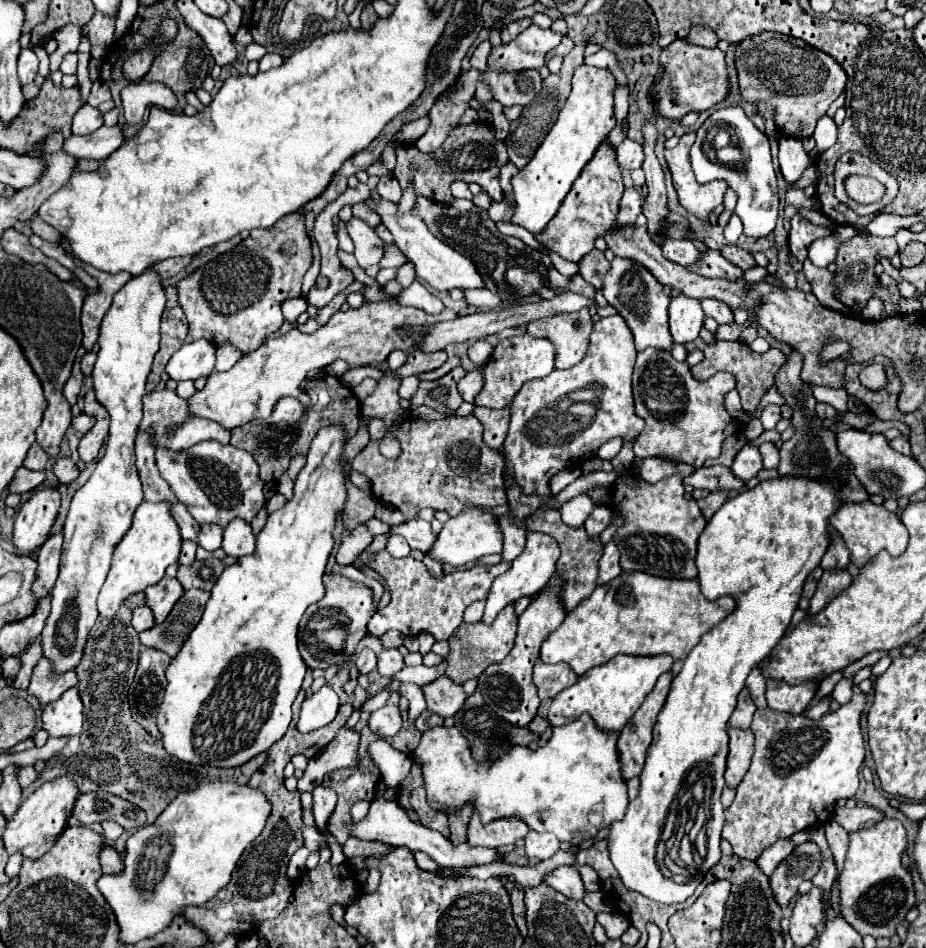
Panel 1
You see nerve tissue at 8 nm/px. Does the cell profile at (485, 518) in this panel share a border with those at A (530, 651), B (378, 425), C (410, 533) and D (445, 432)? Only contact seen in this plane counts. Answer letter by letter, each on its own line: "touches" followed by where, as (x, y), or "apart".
A: apart
B: apart
C: touches (433, 544)
D: touches (465, 506)

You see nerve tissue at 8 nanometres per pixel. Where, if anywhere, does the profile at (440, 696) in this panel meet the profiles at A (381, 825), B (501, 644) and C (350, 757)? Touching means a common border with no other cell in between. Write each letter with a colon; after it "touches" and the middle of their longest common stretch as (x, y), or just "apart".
A: apart
B: touches (452, 680)
C: apart

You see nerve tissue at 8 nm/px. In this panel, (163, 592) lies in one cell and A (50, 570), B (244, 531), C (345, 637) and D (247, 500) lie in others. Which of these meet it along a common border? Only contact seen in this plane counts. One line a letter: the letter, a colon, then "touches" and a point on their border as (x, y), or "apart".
A: apart
B: apart
C: apart
D: apart

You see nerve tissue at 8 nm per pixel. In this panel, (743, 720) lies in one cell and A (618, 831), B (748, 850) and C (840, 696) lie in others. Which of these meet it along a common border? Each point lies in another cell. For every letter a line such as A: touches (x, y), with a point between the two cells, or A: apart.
A: touches (733, 708)
B: touches (752, 717)
C: apart

